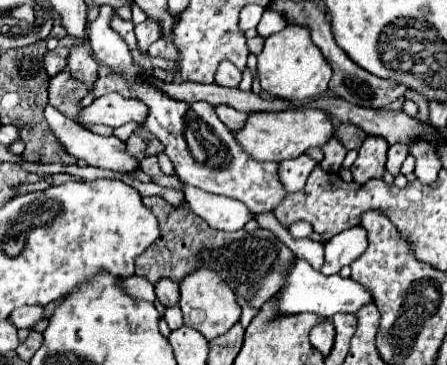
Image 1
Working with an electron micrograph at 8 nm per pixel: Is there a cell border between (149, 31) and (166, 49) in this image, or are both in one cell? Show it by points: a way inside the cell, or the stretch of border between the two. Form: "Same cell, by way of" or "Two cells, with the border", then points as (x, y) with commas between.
Two cells, with the border (147, 54), (148, 47), (150, 47), (152, 43), (155, 43), (158, 39), (160, 39), (160, 37), (163, 36)

